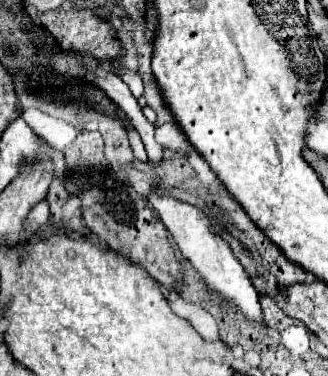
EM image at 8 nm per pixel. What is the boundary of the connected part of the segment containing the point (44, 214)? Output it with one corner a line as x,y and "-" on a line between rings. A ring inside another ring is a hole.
44,198
44,200
40,200
40,204
36,204
36,208
32,210
32,212
28,212
28,220
26,220
26,232
24,232
24,236
28,238
28,236
32,236
32,232
40,226
40,224
46,224
48,222
48,216
50,216
50,212
48,212
48,200

